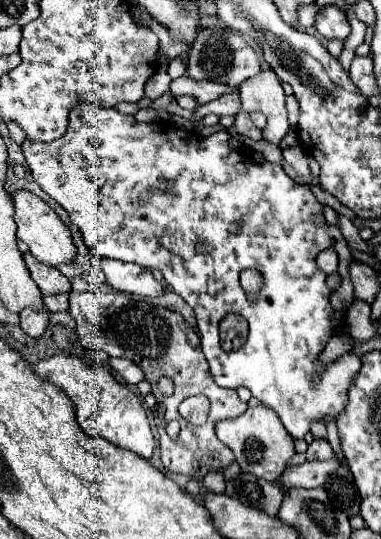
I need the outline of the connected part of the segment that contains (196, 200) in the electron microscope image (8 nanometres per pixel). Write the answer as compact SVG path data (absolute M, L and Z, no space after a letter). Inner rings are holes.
M82 102L70 112L70 124L62 138L52 142L32 142L26 138L22 154L34 180L68 212L70 222L78 226L86 246L96 256L160 270L172 290L192 306L214 382L232 390L246 386L254 398L280 416L292 438L304 438L314 420L324 416L334 420L342 412L352 376L360 370L360 358L344 354L322 372L320 384L312 382L318 354L332 332L330 288L326 286L326 274L316 268L314 258L332 246L332 238L312 222L312 214L322 212L322 204L308 186L298 186L278 164L256 164L248 154L232 150L228 140L228 132L202 138L170 122L144 124L114 108ZM244 268L268 268L268 276L280 276L280 282L272 282L272 286L264 288L260 300L250 304L238 280ZM226 314L240 314L250 324L248 342L230 354L220 348L218 336L220 320Z

